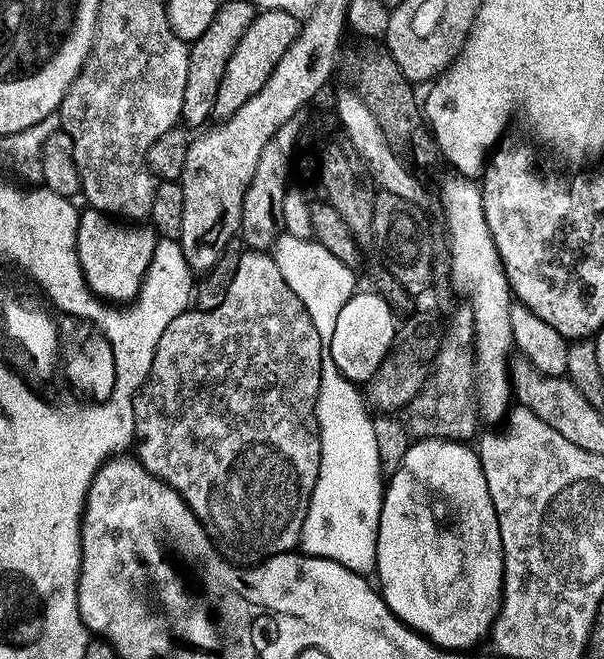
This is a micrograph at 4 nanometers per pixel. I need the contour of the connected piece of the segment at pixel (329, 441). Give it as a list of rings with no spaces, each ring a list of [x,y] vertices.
[[[326,358],[322,362],[320,402],[316,405],[316,413],[320,419],[320,469],[318,482],[314,486],[311,498],[308,499],[308,513],[300,531],[299,547],[309,556],[333,560],[350,570],[368,574],[376,566],[376,535],[386,484],[380,473],[373,417],[361,389],[359,392],[356,388],[359,387],[342,375],[332,359]]]

